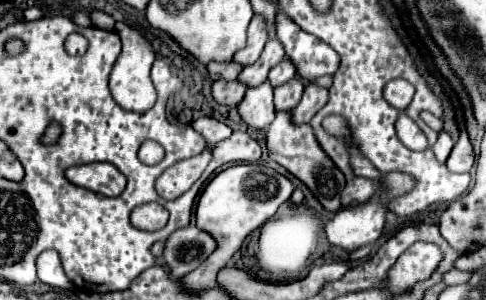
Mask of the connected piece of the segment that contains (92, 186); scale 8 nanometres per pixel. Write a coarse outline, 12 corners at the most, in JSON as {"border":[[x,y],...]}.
{"border":[[112,163],[66,169],[66,179],[106,197],[118,197],[126,177]]}

